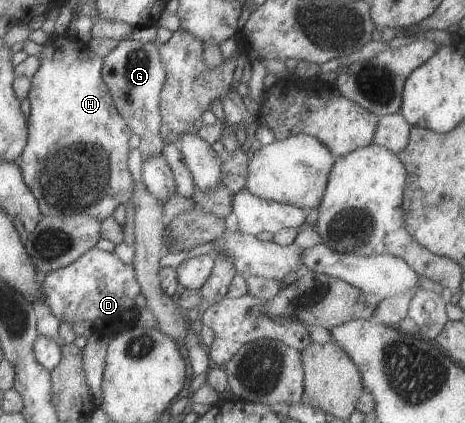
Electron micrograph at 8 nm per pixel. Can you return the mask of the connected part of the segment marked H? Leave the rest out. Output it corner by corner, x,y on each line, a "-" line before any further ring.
51,33
45,43
27,41
25,47
42,49
46,53
39,71
31,78
31,114
28,117
30,138
19,164
25,181
40,201
43,216
90,215
105,221
123,203
127,204
136,191
136,181
129,169
129,139
134,134
114,102
104,80
104,57
95,54
87,42
67,33

